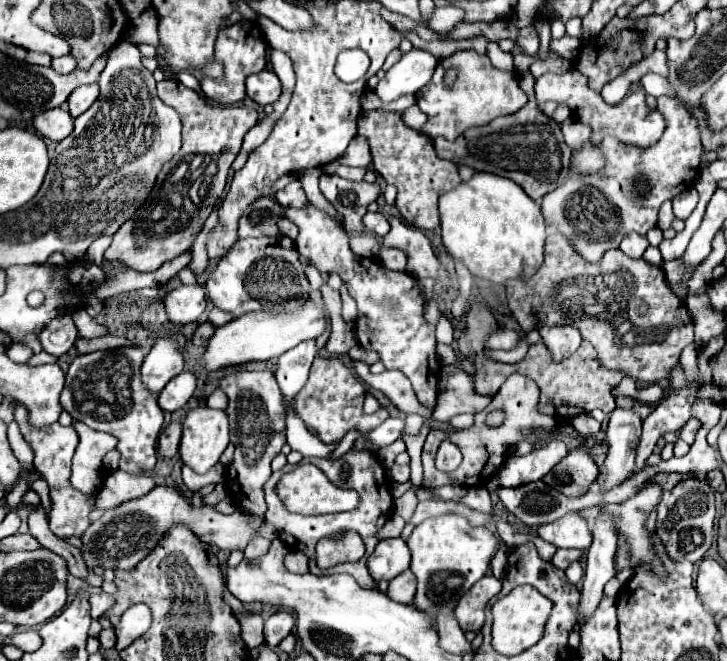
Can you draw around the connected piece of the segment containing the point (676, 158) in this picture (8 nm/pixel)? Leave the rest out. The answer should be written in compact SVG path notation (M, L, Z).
M658 97L658 111L666 119L666 131L656 145L638 149L620 143L614 137L606 137L600 145L606 159L600 173L590 177L574 175L542 199L542 215L546 223L560 233L564 231L574 251L590 263L602 259L606 251L616 249L620 239L630 231L646 235L650 227L656 227L660 205L694 183L700 157L696 121L690 117L682 101L672 97Z

